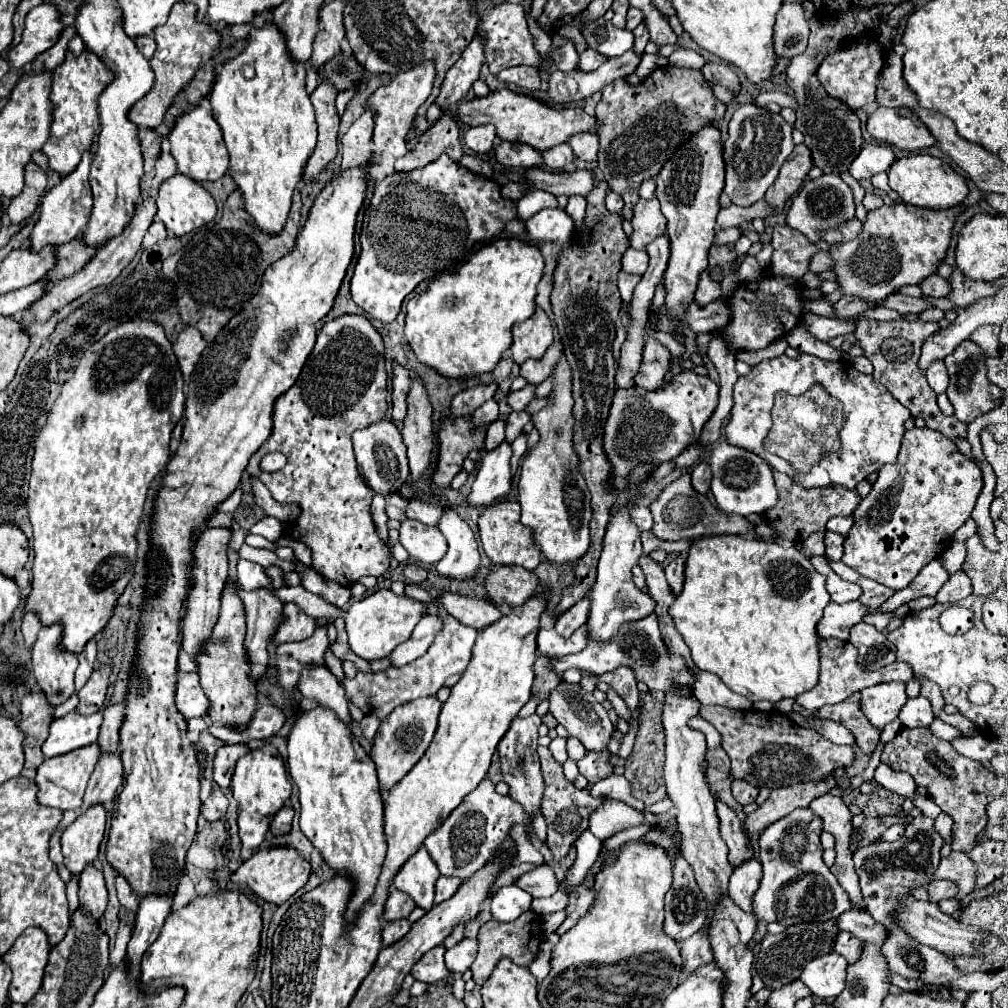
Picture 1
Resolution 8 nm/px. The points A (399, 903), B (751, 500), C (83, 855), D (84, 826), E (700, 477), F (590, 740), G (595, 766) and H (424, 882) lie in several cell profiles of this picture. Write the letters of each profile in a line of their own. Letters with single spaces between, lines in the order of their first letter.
A
B
C D
E
F
G
H

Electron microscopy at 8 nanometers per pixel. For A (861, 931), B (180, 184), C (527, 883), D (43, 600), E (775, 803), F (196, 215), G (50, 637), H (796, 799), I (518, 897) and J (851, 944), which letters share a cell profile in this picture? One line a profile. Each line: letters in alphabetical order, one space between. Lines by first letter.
A
B F
C
D
E H
G
I
J

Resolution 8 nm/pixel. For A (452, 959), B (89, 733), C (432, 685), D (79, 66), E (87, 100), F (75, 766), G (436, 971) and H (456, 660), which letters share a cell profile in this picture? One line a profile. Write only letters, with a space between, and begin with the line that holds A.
A
B
C H
D E
F
G

